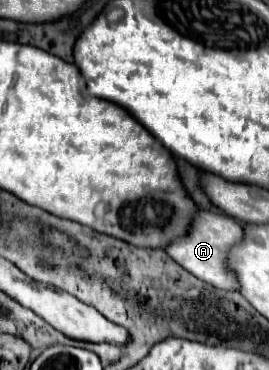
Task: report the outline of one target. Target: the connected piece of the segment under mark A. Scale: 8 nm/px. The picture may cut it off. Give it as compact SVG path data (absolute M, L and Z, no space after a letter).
M200 210L198 218L192 224L192 230L186 238L178 238L174 244L166 248L168 256L172 256L180 266L184 266L188 272L192 272L196 278L212 284L220 290L240 290L236 282L236 274L232 274L228 266L228 250L236 246L236 242L244 240L244 230L234 220L222 214L212 214L208 210Z

